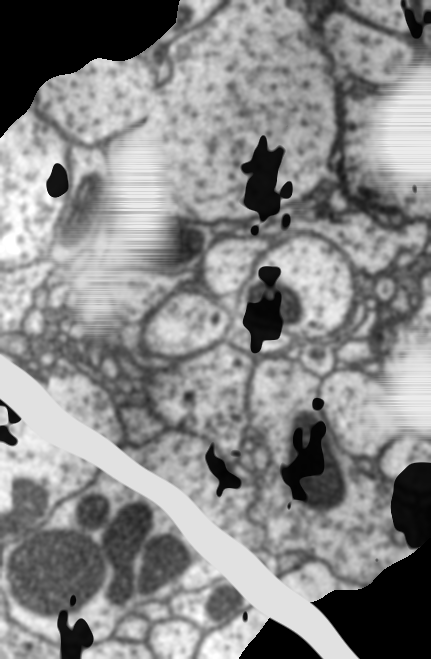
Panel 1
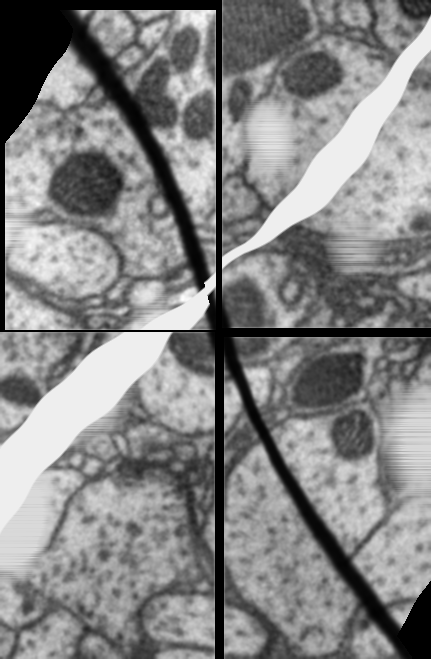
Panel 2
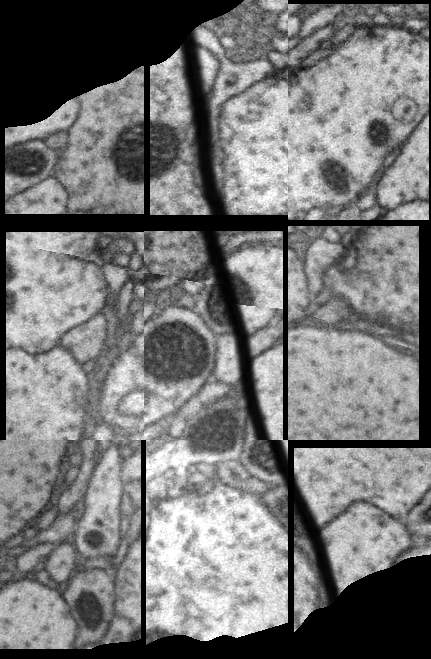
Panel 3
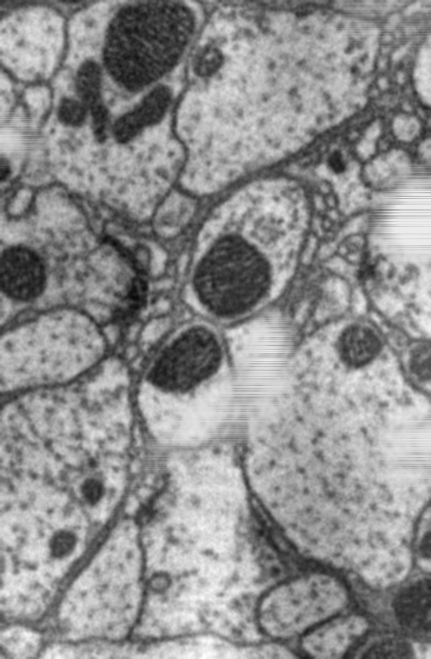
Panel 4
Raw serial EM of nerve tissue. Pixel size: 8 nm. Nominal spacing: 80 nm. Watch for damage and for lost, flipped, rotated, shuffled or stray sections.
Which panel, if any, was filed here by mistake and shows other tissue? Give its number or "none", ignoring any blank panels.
none

